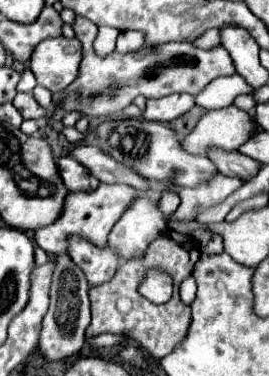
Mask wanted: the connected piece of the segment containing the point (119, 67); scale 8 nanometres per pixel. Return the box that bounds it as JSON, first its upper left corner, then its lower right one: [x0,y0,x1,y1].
[53,17,235,117]

